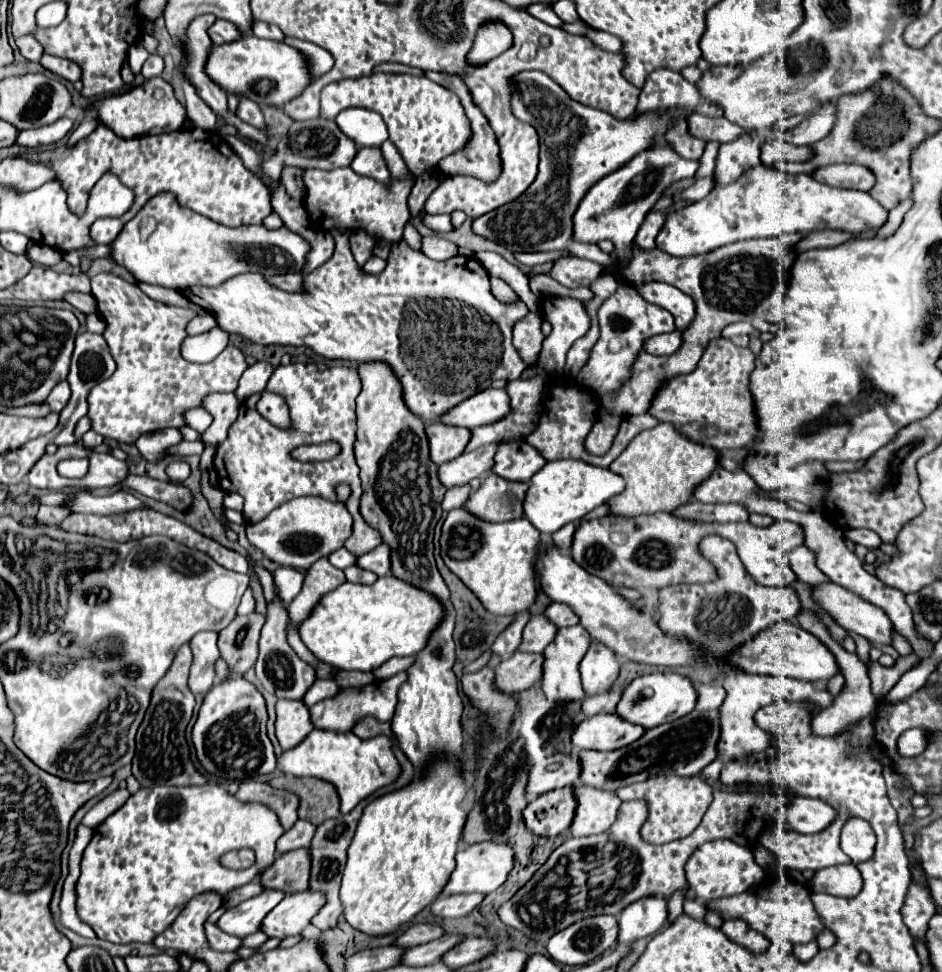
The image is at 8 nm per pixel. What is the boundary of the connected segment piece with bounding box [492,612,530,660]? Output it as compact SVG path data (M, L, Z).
M528 612L516 614L516 616L514 616L514 622L512 622L506 630L502 630L502 632L498 634L496 642L492 644L492 652L498 654L498 656L502 656L502 660L510 658L510 656L516 652L518 644L520 644L522 628L524 628L524 624L526 624L528 620L530 620L530 614L528 614Z

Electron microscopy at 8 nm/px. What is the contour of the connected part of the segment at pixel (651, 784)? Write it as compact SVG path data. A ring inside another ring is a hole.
M652 776L644 782L630 784L616 790L620 800L644 800L648 804L648 818L642 824L642 838L650 844L670 842L672 838L688 836L700 824L708 804L712 802L712 788L698 776Z

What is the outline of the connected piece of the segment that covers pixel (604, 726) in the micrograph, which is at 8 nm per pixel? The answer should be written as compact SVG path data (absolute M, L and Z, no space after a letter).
M612 714L586 718L572 732L572 746L584 750L618 750L636 740L644 728L636 728Z

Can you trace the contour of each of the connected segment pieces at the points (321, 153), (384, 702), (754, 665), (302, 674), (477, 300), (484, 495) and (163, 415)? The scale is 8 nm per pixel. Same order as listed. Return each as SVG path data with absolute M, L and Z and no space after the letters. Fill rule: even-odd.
M314 118L314 120L306 120L306 122L294 122L292 128L282 136L280 144L278 144L278 152L280 156L274 156L272 160L264 160L260 164L260 172L264 178L278 182L280 180L280 172L284 164L296 164L302 168L320 168L320 170L334 170L334 168L344 168L350 166L354 156L358 154L358 148L352 140L348 140L348 136L344 136L340 132L340 128L336 126L334 120L324 120L324 118Z
M400 672L388 680L376 680L372 684L366 686L358 686L358 688L342 688L338 690L336 696L322 700L320 704L310 708L310 720L314 724L314 728L318 730L326 730L326 732L352 732L352 728L366 716L372 716L380 722L390 722L394 712L396 712L396 692L400 688L400 684L404 682L406 672Z
M782 622L774 624L766 632L760 632L754 640L738 648L732 656L730 662L752 674L772 674L772 676L790 676L790 678L800 678L800 680L810 680L810 682L828 682L836 674L840 674L840 668L836 664L834 654L810 632L800 628L794 622Z
M278 598L272 606L268 606L268 618L266 624L262 628L262 636L260 636L260 656L256 660L256 676L260 680L260 684L274 694L276 698L288 698L288 700L302 700L306 690L314 684L316 674L314 670L302 662L296 652L288 646L286 642L286 622L288 622L288 614L284 608L284 602Z
M338 228L332 230L332 236L336 240L334 256L316 268L316 272L304 276L302 290L298 292L282 292L270 286L260 274L240 274L216 288L194 286L186 288L184 294L192 296L192 300L196 300L202 308L208 308L222 330L240 334L256 344L306 346L314 354L328 360L388 364L402 384L408 410L424 422L440 420L448 410L466 398L490 388L494 380L502 378L510 382L520 378L526 364L512 346L512 326L528 314L528 306L522 300L500 302L490 290L490 280L484 266L474 256L458 254L452 260L436 262L422 252L408 248L408 244L400 240L400 244L392 244L388 268L382 274L372 276L358 268L348 246L350 234L344 232L344 228Z
M488 474L482 486L468 496L462 508L484 522L508 522L522 518L522 500L528 484L512 484Z
M98 274L92 278L92 296L98 302L98 314L106 322L104 338L110 346L110 352L116 360L116 372L96 384L88 394L88 418L92 430L114 438L118 442L136 442L136 438L144 432L152 432L156 428L184 426L182 412L194 406L200 406L200 400L208 392L234 392L242 372L248 368L244 354L236 346L226 346L226 350L208 364L192 364L184 362L180 356L180 344L186 336L186 324L194 318L188 308L172 308L166 304L156 304L156 300L148 298L136 284L130 284L114 274Z

